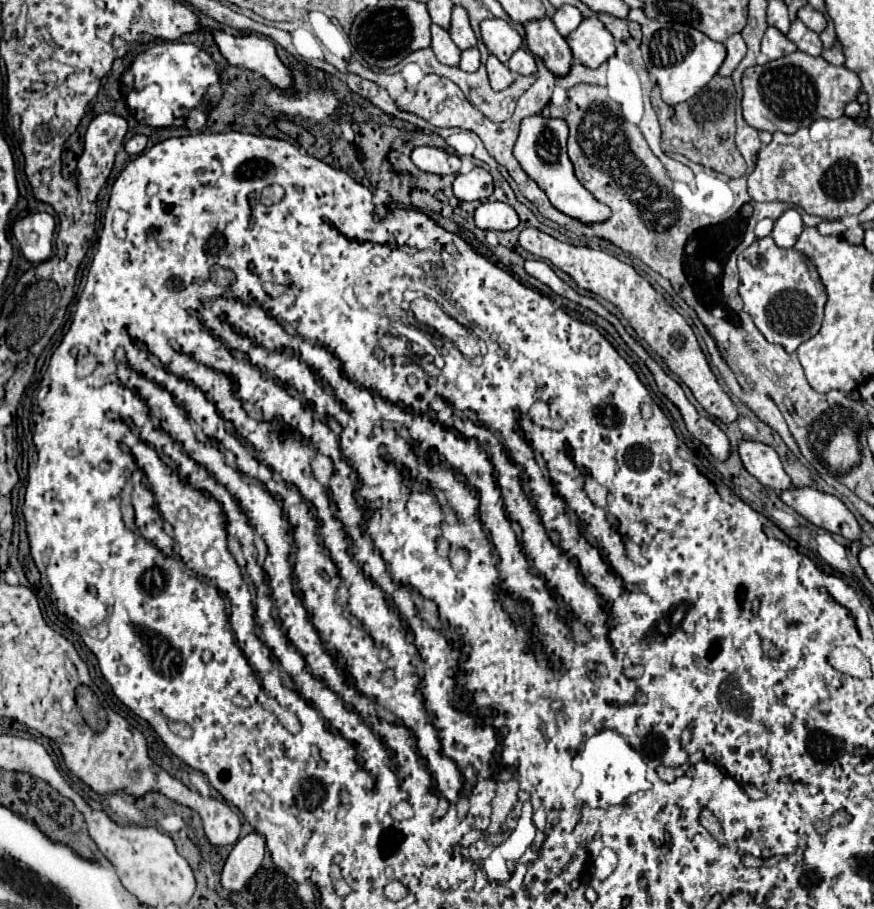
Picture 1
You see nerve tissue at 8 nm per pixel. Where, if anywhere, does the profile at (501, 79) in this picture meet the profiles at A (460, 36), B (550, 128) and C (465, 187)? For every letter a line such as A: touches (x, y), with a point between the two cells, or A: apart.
A: apart
B: apart
C: apart

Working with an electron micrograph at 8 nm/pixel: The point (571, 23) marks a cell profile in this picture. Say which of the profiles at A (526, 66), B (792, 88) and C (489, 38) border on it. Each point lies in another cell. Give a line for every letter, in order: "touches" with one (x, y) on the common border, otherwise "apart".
A: apart
B: apart
C: apart

